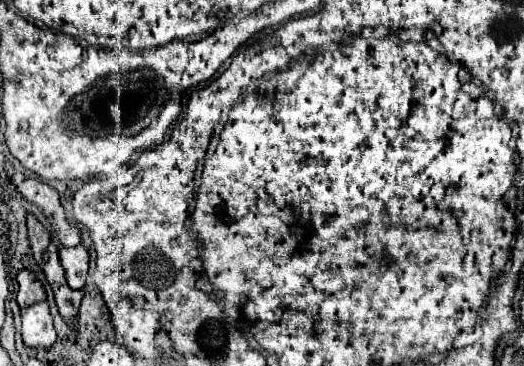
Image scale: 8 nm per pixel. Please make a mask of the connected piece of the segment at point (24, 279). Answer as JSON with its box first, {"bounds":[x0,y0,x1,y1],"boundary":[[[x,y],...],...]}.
{"bounds":[17,269,45,307],"boundary":[[[23,269],[17,275],[17,283],[19,283],[19,291],[17,291],[17,303],[19,303],[19,307],[29,307],[33,303],[45,301],[45,289],[35,279],[35,273],[33,271]]]}

